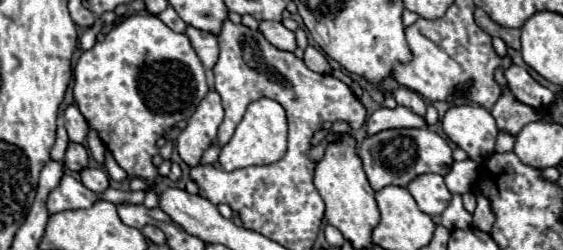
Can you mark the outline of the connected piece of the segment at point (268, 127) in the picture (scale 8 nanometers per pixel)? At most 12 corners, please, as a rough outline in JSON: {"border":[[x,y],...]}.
{"border":[[253,101],[221,149],[225,171],[279,161],[285,109]]}

